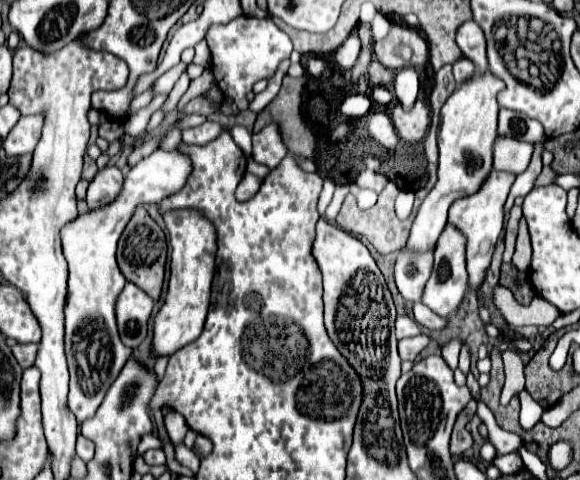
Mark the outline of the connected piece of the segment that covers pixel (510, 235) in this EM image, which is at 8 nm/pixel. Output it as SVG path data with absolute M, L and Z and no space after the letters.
M513 205L507 225L505 225L505 253L503 253L503 261L509 263L511 255L515 251L515 239L517 239L517 229L519 229L519 219L521 219L521 207Z

